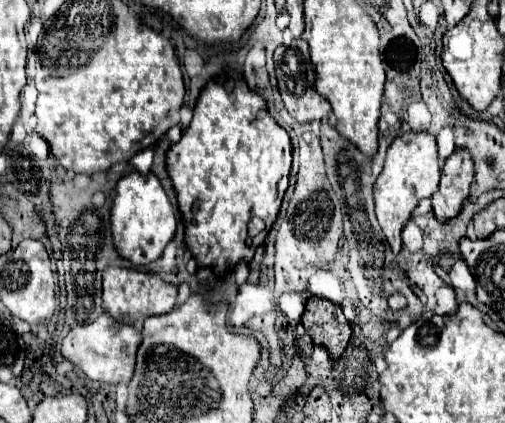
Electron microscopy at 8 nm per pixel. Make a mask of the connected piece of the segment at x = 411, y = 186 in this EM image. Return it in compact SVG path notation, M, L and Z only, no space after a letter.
M404 132L400 138L396 138L390 144L384 170L376 180L373 193L378 223L384 230L384 236L394 254L398 254L402 248L401 231L418 202L423 198L430 198L438 190L438 182L440 182L438 166L440 166L440 158L436 152L436 138L432 134Z

